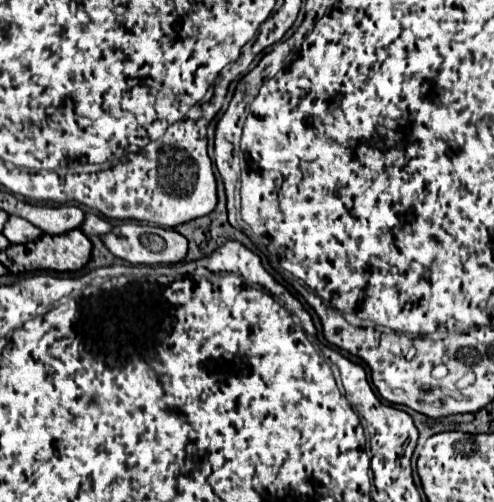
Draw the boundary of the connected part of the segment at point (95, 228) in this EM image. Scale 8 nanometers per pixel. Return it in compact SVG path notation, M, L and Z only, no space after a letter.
M86 214L84 216L84 220L82 220L82 224L80 224L80 230L84 232L84 234L104 234L104 232L108 232L112 226L110 226L110 222L108 220L104 220L102 216L96 216L96 214Z

